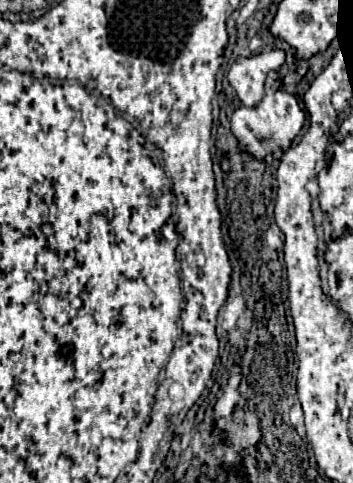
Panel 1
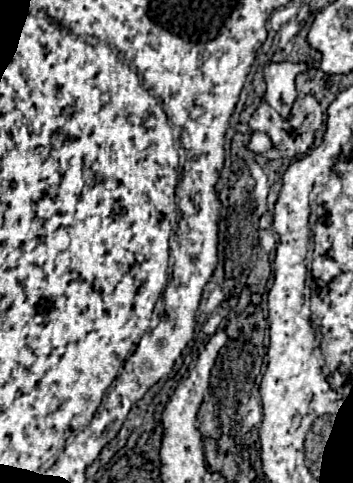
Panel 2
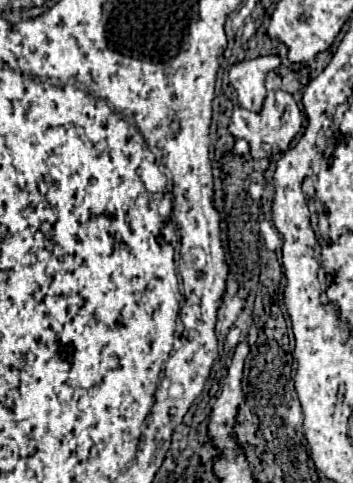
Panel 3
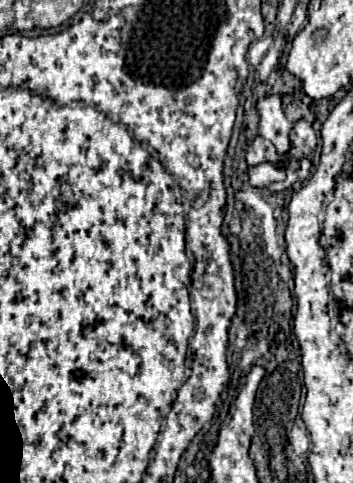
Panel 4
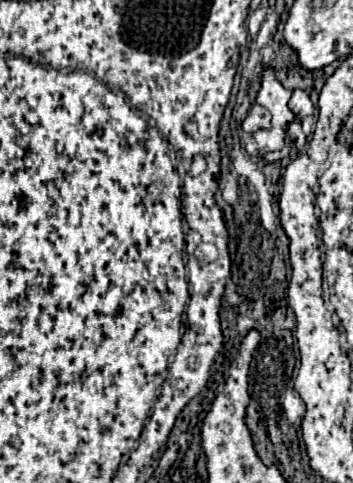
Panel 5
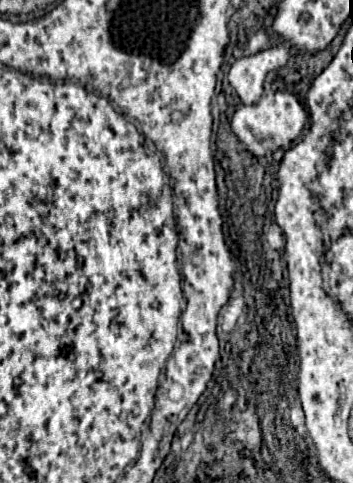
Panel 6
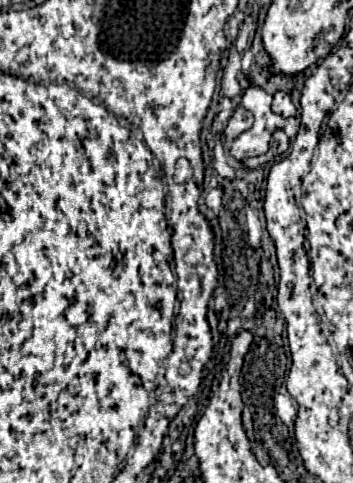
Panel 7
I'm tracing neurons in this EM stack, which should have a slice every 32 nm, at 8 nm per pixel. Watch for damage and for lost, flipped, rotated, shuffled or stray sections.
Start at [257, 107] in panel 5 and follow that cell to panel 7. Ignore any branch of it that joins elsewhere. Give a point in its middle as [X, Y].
[241, 122]

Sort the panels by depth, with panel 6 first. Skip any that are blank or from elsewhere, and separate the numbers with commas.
6, 1, 3, 2, 4, 5, 7

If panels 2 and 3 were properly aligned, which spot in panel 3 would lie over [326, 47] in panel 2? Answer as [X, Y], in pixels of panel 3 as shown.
[286, 40]

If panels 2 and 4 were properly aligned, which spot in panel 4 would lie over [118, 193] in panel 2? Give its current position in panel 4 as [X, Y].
[130, 250]

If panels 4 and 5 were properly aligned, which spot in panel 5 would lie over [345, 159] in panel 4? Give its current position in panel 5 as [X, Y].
[342, 128]

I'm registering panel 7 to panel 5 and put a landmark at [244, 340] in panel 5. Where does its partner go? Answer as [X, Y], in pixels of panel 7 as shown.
[236, 344]

